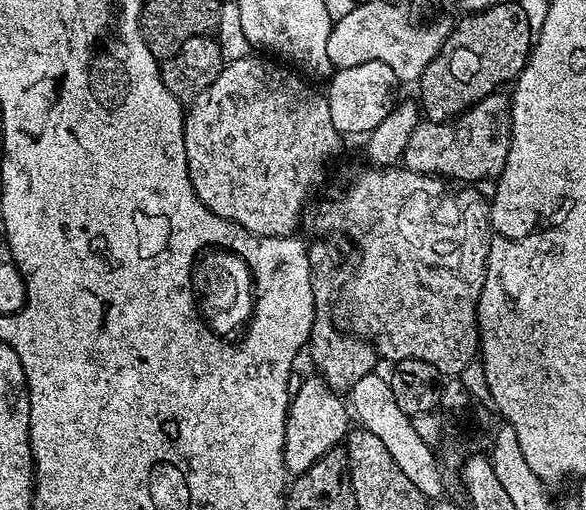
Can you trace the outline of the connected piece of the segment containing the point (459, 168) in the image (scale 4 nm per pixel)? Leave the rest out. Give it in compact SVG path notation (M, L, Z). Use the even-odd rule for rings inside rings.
M502 91L489 94L481 98L471 108L466 108L461 115L453 120L442 120L440 124L421 122L413 130L409 142L405 146L401 157L402 167L409 171L430 173L436 178L452 176L459 182L477 182L473 180L487 180L497 178L503 173L503 167L509 156L511 145L511 98Z

